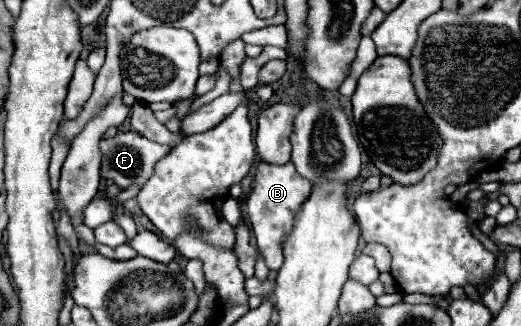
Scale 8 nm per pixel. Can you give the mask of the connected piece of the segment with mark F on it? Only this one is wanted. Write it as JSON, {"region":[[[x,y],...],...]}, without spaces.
{"region":[[[128,130],[128,132],[118,132],[114,138],[100,140],[100,150],[102,150],[102,168],[100,168],[102,176],[114,180],[114,184],[124,190],[132,182],[138,182],[142,186],[146,180],[150,180],[150,176],[154,174],[156,162],[162,160],[172,148],[166,144],[152,142],[134,130]]]}

